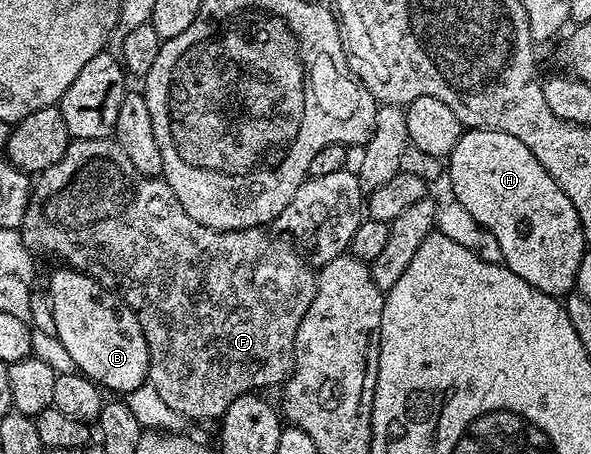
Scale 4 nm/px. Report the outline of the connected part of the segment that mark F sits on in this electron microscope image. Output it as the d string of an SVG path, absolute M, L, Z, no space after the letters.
M113 137L71 141L70 147L52 164L52 168L42 171L33 179L28 200L28 212L24 212L24 220L20 227L22 243L27 250L37 252L43 250L46 254L55 254L59 263L65 264L71 270L78 270L89 278L101 284L105 290L113 290L131 310L137 313L140 328L144 332L144 340L148 344L150 357L149 385L160 392L160 400L172 408L184 420L190 418L221 419L223 412L236 400L245 394L253 394L268 386L282 386L289 378L294 368L294 341L300 328L300 320L304 312L308 312L308 304L314 299L316 274L308 265L307 259L289 241L270 238L271 231L266 228L253 230L213 230L188 216L184 212L184 204L176 200L176 192L167 184L165 178L159 176L149 178L138 174L128 160L124 148L114 141Z

